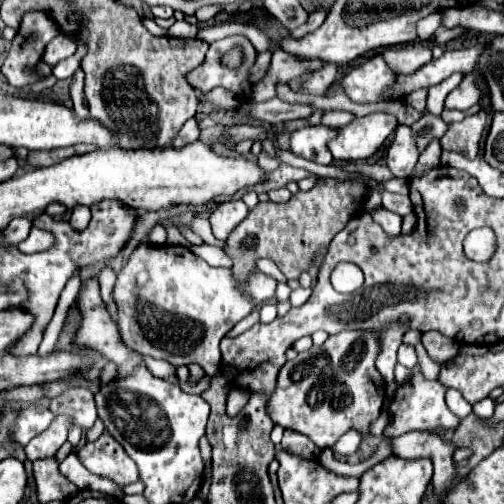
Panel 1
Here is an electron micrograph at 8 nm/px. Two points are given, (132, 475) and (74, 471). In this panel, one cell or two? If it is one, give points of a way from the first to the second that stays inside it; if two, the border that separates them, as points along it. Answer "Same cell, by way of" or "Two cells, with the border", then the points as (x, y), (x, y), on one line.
Two cells, with the border (77, 452), (81, 463), (87, 471), (90, 471), (94, 476), (101, 476), (106, 478), (106, 480), (114, 481), (119, 487)

